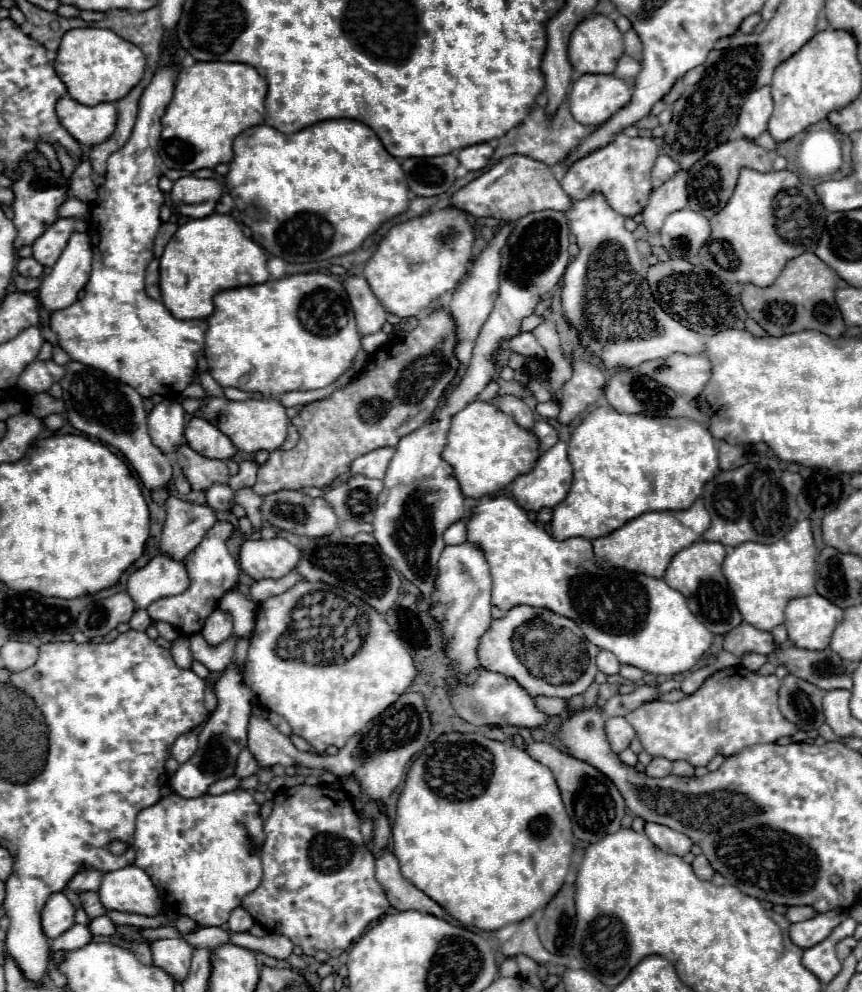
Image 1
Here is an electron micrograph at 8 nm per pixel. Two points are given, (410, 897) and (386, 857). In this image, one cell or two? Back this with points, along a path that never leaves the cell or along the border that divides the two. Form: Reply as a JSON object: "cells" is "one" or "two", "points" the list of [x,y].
{"cells":"one","points":[[398,882]]}

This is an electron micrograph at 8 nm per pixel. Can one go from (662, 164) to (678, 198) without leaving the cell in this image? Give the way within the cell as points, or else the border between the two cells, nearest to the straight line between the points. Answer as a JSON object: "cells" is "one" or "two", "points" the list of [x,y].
{"cells":"two","points":[[653,188],[658,188],[660,185],[667,183],[681,170]]}

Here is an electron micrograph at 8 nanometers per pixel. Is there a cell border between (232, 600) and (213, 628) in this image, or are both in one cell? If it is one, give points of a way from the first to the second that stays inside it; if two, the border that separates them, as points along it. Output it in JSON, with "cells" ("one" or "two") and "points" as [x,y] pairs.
{"cells":"two","points":[[218,608],[231,615],[233,619],[233,634]]}

